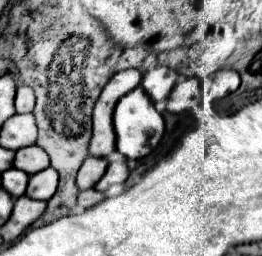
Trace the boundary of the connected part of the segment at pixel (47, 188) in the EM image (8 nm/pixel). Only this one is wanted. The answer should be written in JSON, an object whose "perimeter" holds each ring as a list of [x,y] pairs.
{"perimeter":[[[46,168],[34,176],[30,176],[26,196],[34,200],[50,200],[58,186],[58,172],[54,168]]]}

